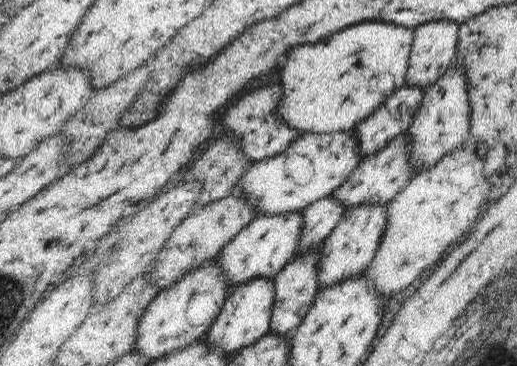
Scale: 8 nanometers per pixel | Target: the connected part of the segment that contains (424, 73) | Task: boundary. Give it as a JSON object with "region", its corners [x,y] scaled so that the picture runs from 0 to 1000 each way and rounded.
{"region":[[[838,57],[822,63],[799,79],[803,112],[793,134],[791,194],[785,199],[785,227],[807,238],[828,238],[857,199],[878,178],[878,156],[884,139],[884,68],[876,57]]]}

